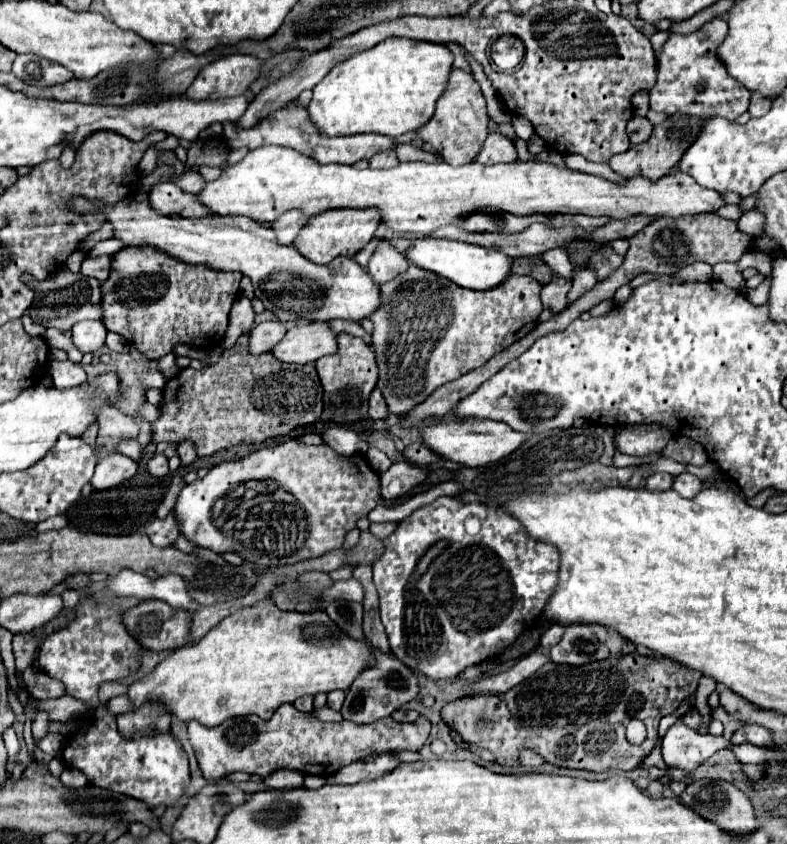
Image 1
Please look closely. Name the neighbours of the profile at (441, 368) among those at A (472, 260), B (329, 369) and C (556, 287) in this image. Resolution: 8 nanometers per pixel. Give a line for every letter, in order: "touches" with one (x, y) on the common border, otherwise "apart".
A: touches (455, 282)
B: touches (376, 364)
C: touches (539, 296)

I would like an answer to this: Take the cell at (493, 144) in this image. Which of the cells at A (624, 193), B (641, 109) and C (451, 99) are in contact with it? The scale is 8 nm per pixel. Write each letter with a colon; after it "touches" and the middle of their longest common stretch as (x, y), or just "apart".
A: touches (494, 164)
B: apart
C: touches (481, 145)

